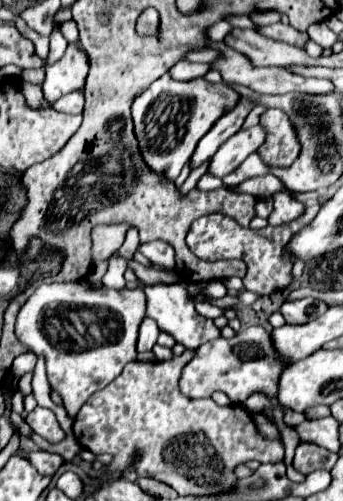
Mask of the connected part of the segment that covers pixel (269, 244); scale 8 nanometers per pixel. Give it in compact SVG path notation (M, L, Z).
M313 203L307 205L307 209L303 211L303 215L291 223L285 223L283 227L265 227L265 229L245 229L241 225L237 225L233 219L229 219L227 215L221 213L213 213L213 215L205 215L199 217L193 225L191 231L187 235L187 245L189 249L205 261L219 261L219 259L241 259L247 263L247 275L243 277L243 287L247 291L253 291L257 295L271 295L277 289L285 289L291 283L291 263L283 261L283 247L287 245L287 241L301 229L305 227L319 211L321 203Z

